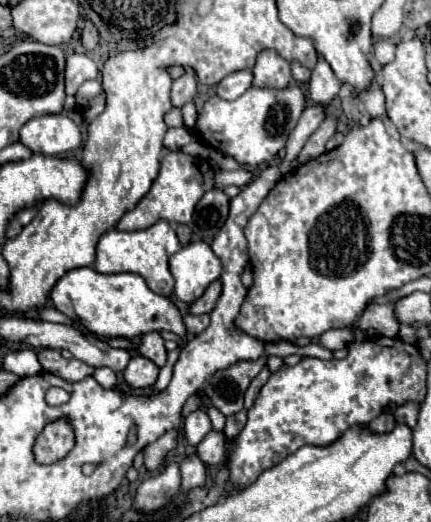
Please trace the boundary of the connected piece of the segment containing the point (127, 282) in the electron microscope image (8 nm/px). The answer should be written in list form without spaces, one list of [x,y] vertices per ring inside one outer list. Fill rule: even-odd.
[[[93,267],[71,269],[51,289],[51,301],[53,301],[57,311],[65,313],[77,325],[85,327],[87,331],[91,331],[91,333],[95,333],[97,337],[103,337],[103,339],[111,339],[111,337],[133,339],[133,337],[139,337],[139,335],[145,335],[145,333],[151,333],[151,331],[177,333],[183,339],[183,345],[168,352],[167,363],[160,369],[152,395],[156,395],[167,388],[179,353],[188,343],[187,331],[175,303],[169,301],[167,297],[159,295],[159,293],[153,293],[145,285],[143,277],[139,277],[137,273],[103,275],[103,273],[97,273]]]

